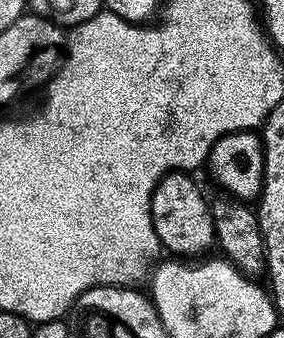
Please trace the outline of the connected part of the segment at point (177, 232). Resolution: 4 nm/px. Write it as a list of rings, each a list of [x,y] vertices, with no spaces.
[[[170,171],[157,182],[151,200],[153,228],[159,237],[162,248],[170,251],[173,257],[197,257],[200,251],[214,246],[216,225],[210,211],[207,199],[201,196],[201,191],[189,180],[190,176],[183,171]]]

